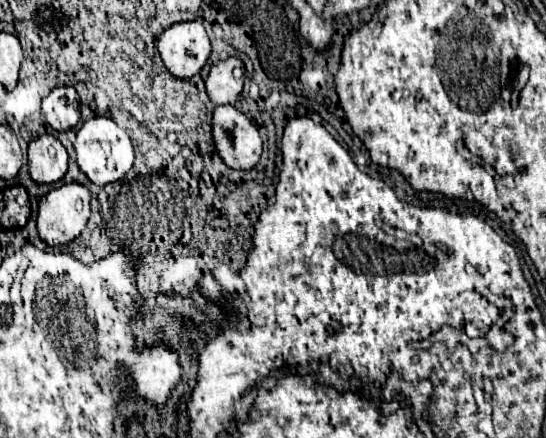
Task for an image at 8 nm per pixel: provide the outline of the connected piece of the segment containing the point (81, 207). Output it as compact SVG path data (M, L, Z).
M68 183L52 189L38 203L38 235L50 247L62 247L72 243L84 231L90 217L90 191L80 183Z

